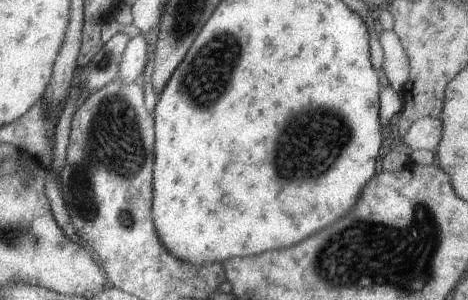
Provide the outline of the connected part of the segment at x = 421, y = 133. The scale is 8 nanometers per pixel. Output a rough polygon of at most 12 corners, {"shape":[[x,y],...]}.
{"shape":[[438,118],[417,119],[402,144],[434,152],[443,134]]}

